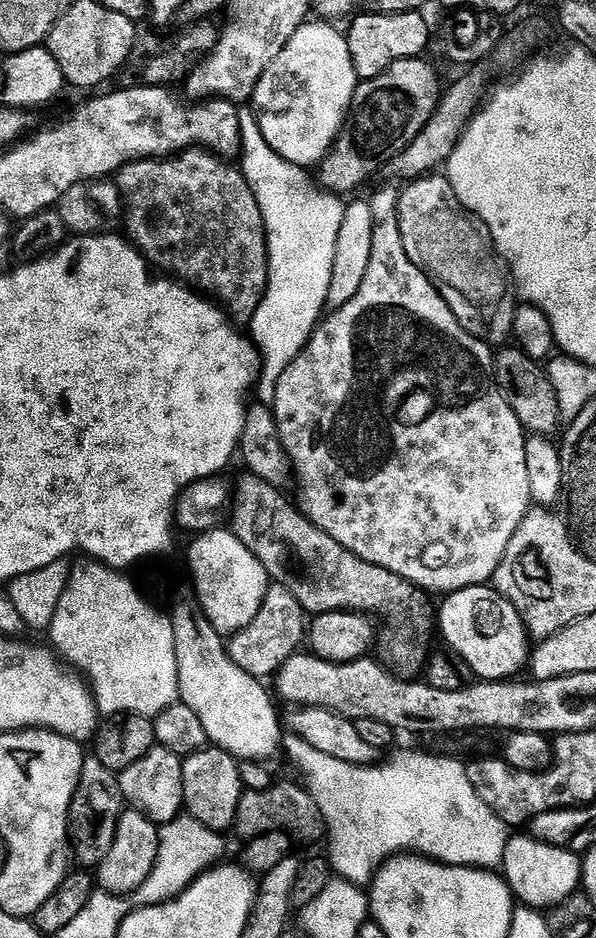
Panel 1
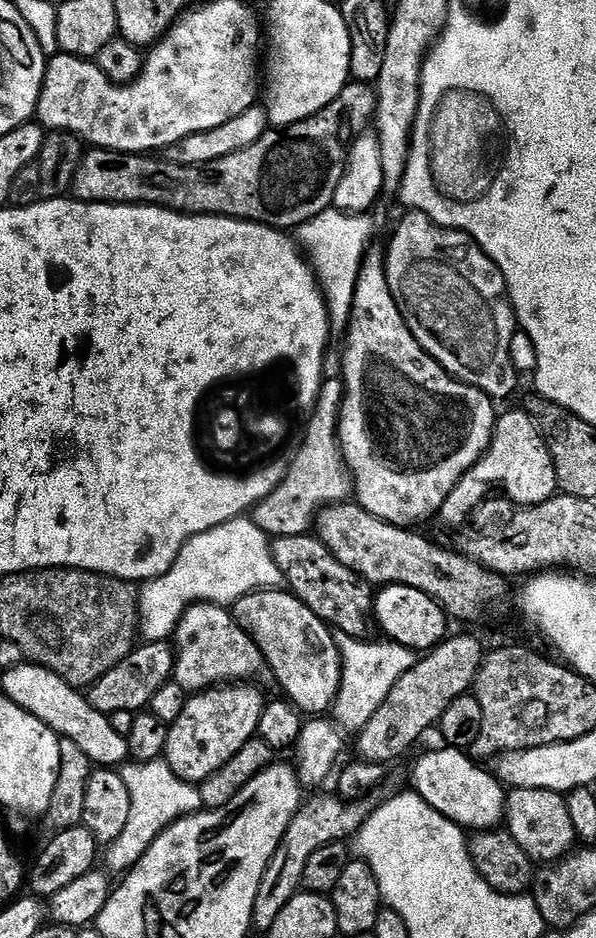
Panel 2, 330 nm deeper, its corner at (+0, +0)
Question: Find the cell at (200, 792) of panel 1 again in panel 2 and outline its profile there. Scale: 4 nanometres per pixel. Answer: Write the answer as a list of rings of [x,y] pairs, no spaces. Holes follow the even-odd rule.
[[[248,682],[229,683],[197,692],[189,699],[182,716],[168,729],[164,751],[169,767],[180,780],[195,786],[203,784],[254,739],[266,705],[266,697],[254,687]]]

